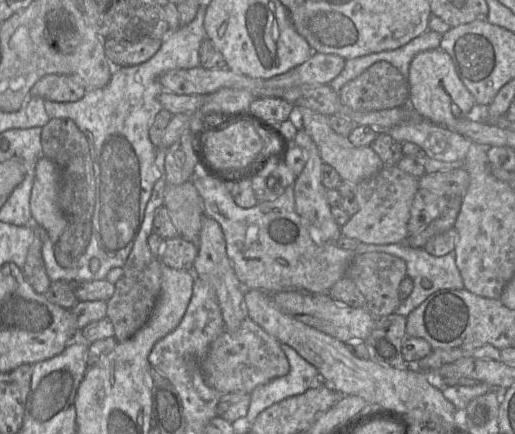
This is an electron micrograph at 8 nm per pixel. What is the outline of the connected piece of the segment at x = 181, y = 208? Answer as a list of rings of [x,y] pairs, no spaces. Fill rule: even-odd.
[[[191,180],[177,186],[167,185],[164,205],[179,236],[197,242],[204,216],[203,201]]]

